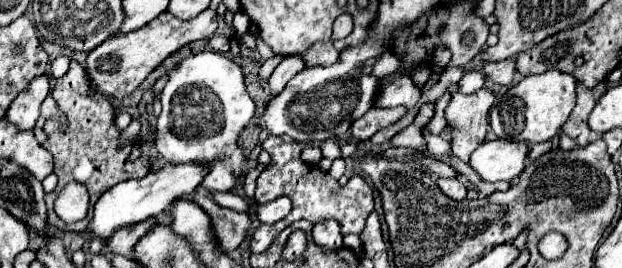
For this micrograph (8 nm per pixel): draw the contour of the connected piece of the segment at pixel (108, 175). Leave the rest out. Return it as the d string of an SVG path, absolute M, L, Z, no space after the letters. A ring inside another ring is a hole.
M71 59L69 71L63 77L57 79L57 83L53 87L53 99L57 101L59 111L63 111L67 115L69 129L63 135L63 131L59 129L59 123L51 121L51 119L43 127L45 133L49 135L49 141L43 147L47 147L53 153L53 159L55 159L55 171L53 173L59 177L59 183L57 183L55 191L49 193L47 199L45 199L47 201L47 219L49 219L49 223L53 223L61 231L81 233L81 229L87 229L87 225L89 225L89 221L93 217L93 205L105 193L105 189L109 189L111 185L117 185L121 181L137 179L137 177L147 175L149 173L149 163L143 157L137 159L135 163L127 161L131 145L119 147L119 131L113 127L115 109L113 109L113 105L101 93L95 93L87 85L87 75L85 75L85 69L81 67L79 61ZM71 181L83 183L87 187L87 191L89 191L89 211L87 211L87 217L81 219L81 221L77 221L77 223L65 223L65 221L61 221L57 217L55 209L53 209L53 203L57 199L57 195Z

